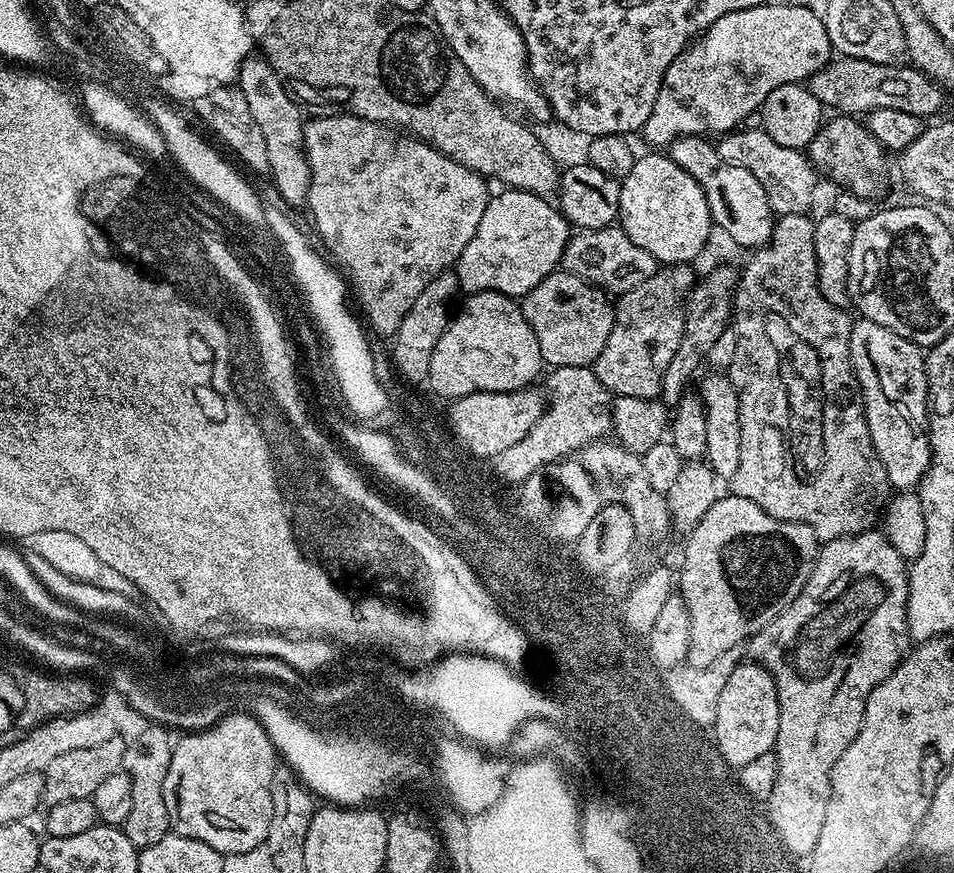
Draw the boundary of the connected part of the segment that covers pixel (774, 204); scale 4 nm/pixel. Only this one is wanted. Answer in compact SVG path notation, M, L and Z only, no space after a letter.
M748 127L733 130L721 139L724 141L719 141L720 156L734 166L742 166L742 170L750 170L750 174L754 174L754 178L762 182L766 198L777 217L811 213L812 203L816 200L816 178L818 178L818 172L813 167L812 161L801 150L778 146L762 127Z

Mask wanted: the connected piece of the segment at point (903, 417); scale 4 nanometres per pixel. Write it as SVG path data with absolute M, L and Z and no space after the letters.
M863 318L852 320L848 341L852 369L860 386L860 397L864 400L864 413L870 426L870 438L886 470L888 483L896 490L915 489L932 457L928 437L928 366L925 349L902 338L902 334L894 334L894 330L886 330L886 326Z

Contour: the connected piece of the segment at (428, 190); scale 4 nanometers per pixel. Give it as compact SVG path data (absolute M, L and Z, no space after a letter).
M340 114L344 116L320 116L317 120L310 119L303 125L303 153L307 156L309 170L311 172L311 180L309 182L309 190L308 190L308 198L306 201L306 208L309 208L312 211L312 220L316 223L316 232L318 235L324 239L324 244L329 248L330 251L336 255L335 263L339 265L341 269L342 267L348 271L347 279L350 281L351 291L354 293L356 291L356 296L360 299L360 308L359 311L362 313L364 311L363 319L366 321L368 319L367 327L377 332L380 336L385 336L385 338L391 338L395 336L396 331L398 330L398 326L402 326L402 318L406 318L406 313L410 310L410 306L414 306L414 301L418 299L418 294L422 294L422 290L426 290L426 286L430 286L430 282L434 282L434 278L438 278L438 274L442 274L443 272L449 271L455 265L457 258L462 254L462 250L466 250L466 242L470 242L470 238L474 238L474 230L478 230L478 222L482 222L482 214L486 214L486 206L488 205L488 201L490 199L490 191L488 192L488 188L486 185L485 177L480 176L477 172L471 172L469 168L466 166L462 166L458 161L452 160L449 156L443 156L441 152L437 148L432 147L431 144L425 144L415 138L407 138L408 140L399 140L398 137L395 136L397 133L395 131L389 130L385 125L378 124L374 120L364 120L361 116L353 116L351 114Z

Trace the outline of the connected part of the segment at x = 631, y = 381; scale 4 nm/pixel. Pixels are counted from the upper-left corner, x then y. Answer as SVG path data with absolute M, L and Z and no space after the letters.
M688 264L661 267L642 286L634 286L615 301L614 327L594 365L598 381L612 396L643 400L659 397L662 374L666 374L666 366L670 366L670 358L682 342L684 306L698 280L697 273L690 269Z

